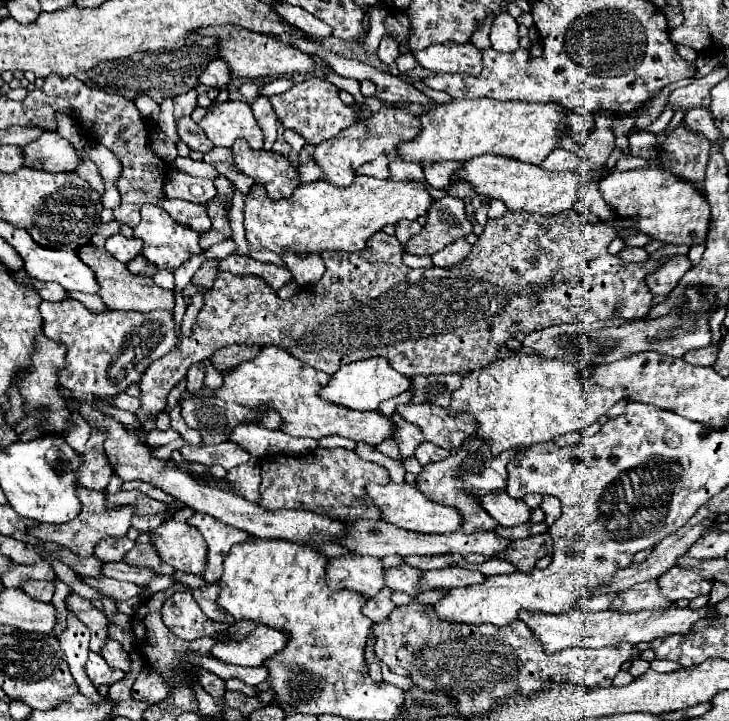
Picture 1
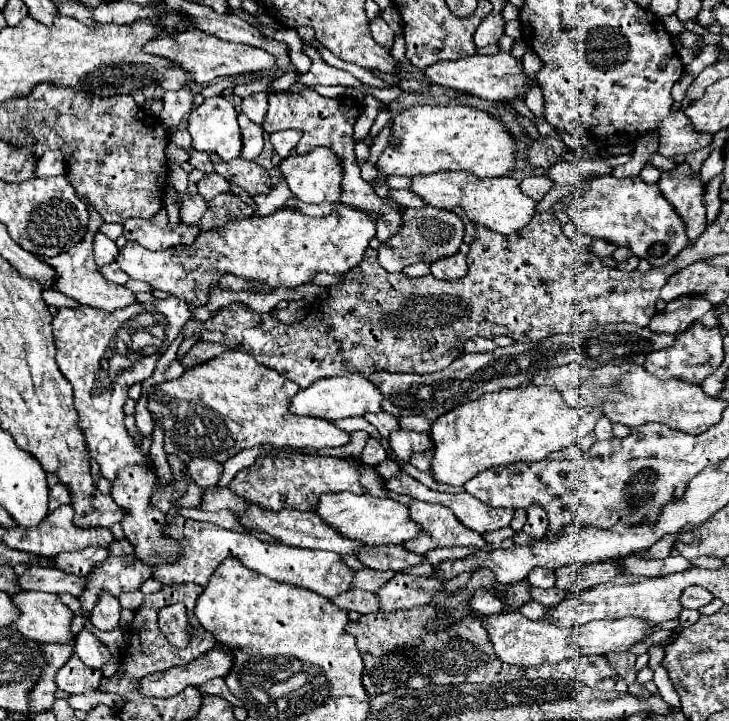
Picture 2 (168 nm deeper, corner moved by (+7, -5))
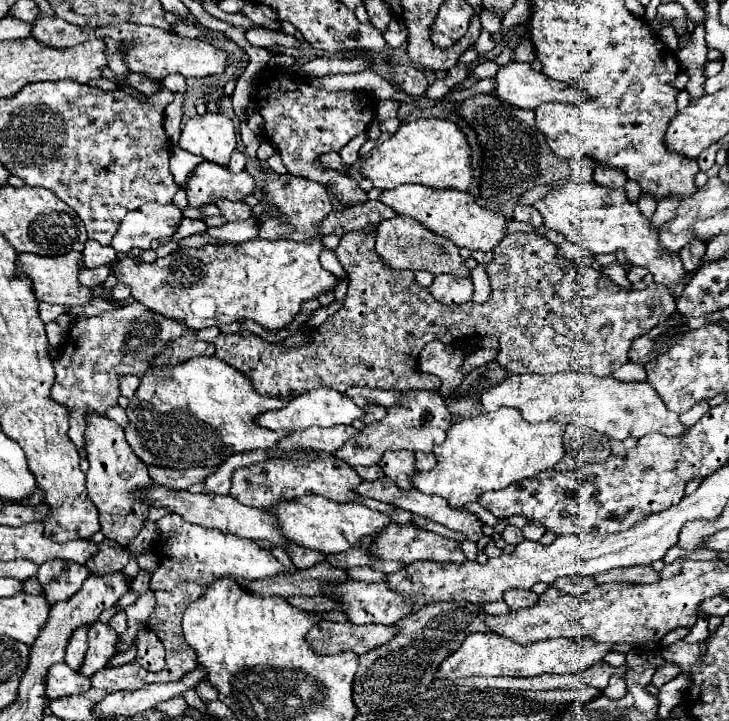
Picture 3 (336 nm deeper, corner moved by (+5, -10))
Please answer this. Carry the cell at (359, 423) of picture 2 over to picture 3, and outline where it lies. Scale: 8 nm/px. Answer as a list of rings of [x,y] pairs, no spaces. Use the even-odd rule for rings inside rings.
[[[331,426],[331,428],[307,428],[283,438],[268,450],[293,450],[293,448],[313,448],[327,454],[339,450],[351,436],[355,436],[353,426]]]

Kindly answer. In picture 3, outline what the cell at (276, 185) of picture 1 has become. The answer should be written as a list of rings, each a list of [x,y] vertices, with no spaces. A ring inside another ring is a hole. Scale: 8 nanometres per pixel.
[[[203,160],[193,168],[185,180],[185,194],[189,206],[199,208],[213,204],[219,198],[243,200],[247,194],[255,192],[255,180],[251,174],[231,174],[227,168]]]

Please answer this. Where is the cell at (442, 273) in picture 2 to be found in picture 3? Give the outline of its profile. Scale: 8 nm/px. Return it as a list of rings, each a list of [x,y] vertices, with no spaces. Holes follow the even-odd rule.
[[[437,276],[435,282],[429,286],[431,296],[441,304],[463,304],[469,302],[473,296],[473,284],[469,280],[459,280],[457,276]]]

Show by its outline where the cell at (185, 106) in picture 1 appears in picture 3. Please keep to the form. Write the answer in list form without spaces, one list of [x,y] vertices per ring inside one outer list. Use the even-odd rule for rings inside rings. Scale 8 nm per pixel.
[[[171,74],[171,76],[163,78],[161,84],[163,84],[165,88],[169,88],[171,92],[181,92],[181,94],[185,94],[185,78],[179,76],[179,74]]]

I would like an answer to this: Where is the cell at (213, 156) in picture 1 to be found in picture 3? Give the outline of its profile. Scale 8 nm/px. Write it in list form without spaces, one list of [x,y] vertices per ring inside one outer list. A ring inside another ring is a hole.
[[[183,217],[176,234],[173,235],[173,240],[180,241],[181,239],[191,236],[193,234],[203,233],[206,229],[207,226],[204,221]]]

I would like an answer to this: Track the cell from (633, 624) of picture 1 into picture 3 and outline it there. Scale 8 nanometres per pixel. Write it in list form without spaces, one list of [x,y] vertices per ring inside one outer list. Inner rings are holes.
[[[493,632],[471,634],[465,638],[461,648],[447,656],[435,680],[457,680],[469,676],[539,676],[539,674],[575,674],[589,666],[601,662],[613,644],[597,644],[595,640],[585,640],[583,644],[571,644],[571,640],[541,640],[531,646],[515,644],[507,638],[495,636]]]

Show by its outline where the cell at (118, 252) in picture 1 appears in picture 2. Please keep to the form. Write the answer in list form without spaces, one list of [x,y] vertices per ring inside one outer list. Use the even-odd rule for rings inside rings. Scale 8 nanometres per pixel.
[[[97,233],[95,235],[95,247],[93,247],[93,253],[95,253],[95,263],[99,267],[103,265],[109,265],[117,259],[119,255],[119,249],[115,245],[115,241],[111,241],[109,237],[105,237],[103,233]]]

